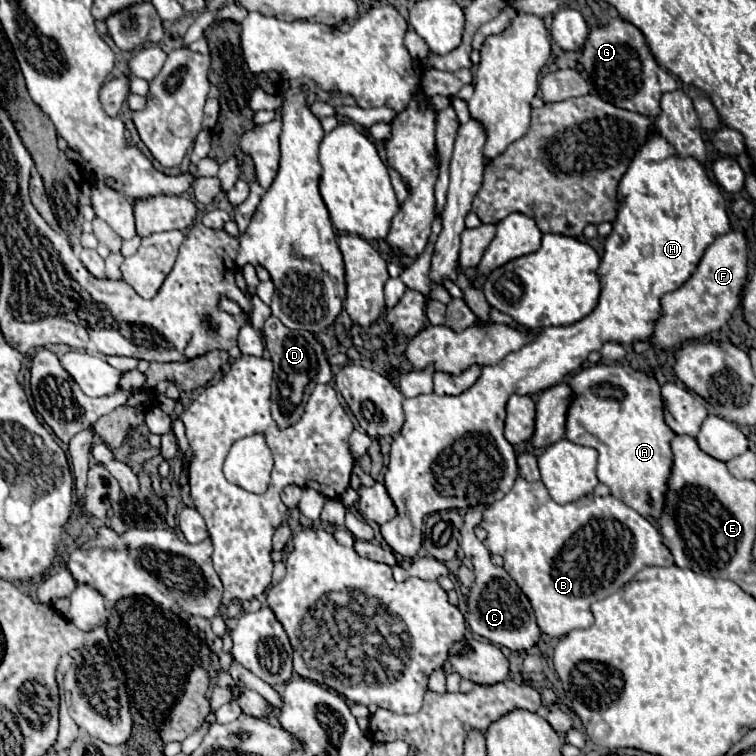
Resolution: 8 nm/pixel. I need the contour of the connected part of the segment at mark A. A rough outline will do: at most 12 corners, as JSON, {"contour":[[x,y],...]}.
{"contour":[[623,364],[571,376],[565,436],[659,520],[675,432],[659,384]]}

